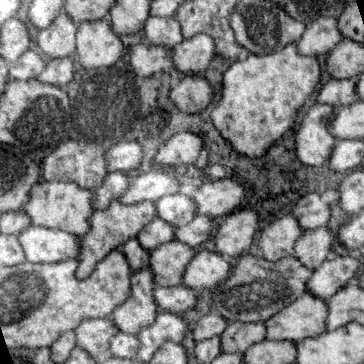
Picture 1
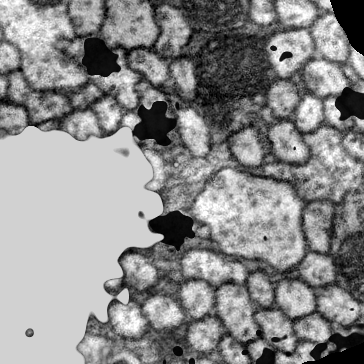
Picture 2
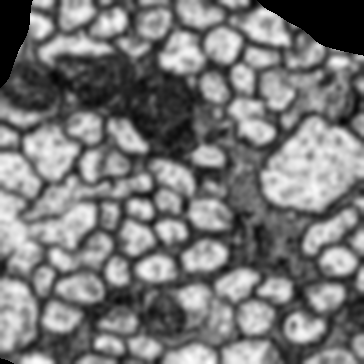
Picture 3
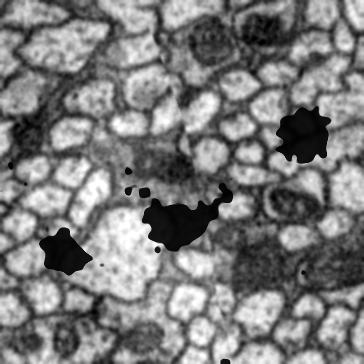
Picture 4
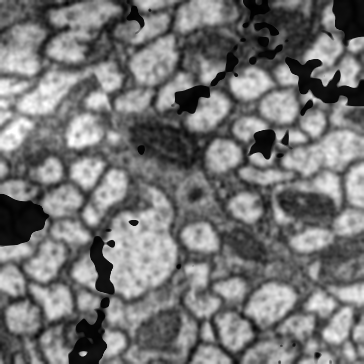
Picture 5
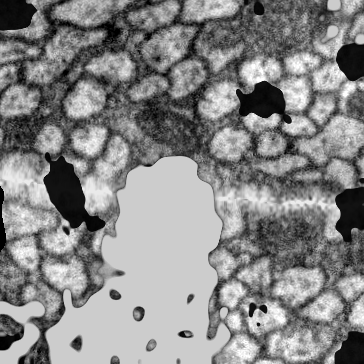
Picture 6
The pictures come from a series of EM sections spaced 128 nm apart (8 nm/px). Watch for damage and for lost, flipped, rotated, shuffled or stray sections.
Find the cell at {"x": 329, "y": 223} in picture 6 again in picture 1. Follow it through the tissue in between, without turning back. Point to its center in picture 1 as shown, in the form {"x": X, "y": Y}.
{"x": 126, "y": 156}

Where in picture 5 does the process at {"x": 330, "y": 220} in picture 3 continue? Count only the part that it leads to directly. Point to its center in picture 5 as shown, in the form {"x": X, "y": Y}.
{"x": 116, "y": 187}

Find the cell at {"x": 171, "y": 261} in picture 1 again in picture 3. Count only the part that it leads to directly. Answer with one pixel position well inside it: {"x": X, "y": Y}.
{"x": 133, "y": 237}

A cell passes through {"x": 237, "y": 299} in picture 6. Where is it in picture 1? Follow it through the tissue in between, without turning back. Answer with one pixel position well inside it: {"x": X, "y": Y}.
{"x": 164, "y": 32}

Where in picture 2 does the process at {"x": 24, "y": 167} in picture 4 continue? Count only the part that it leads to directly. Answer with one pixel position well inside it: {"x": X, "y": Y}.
{"x": 204, "y": 334}

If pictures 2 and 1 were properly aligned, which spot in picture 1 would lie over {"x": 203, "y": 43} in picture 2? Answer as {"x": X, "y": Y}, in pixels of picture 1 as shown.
{"x": 77, "y": 136}

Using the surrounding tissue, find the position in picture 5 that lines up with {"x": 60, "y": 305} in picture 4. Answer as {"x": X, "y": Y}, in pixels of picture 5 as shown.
{"x": 62, "y": 306}

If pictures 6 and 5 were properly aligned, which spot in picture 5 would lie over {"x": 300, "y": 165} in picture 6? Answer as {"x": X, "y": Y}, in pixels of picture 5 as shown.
{"x": 302, "y": 177}

